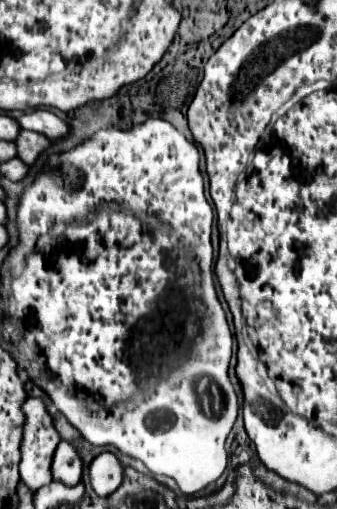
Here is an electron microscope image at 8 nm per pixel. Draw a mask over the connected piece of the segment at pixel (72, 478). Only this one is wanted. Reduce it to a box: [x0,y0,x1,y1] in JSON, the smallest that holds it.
[52,441,82,485]

